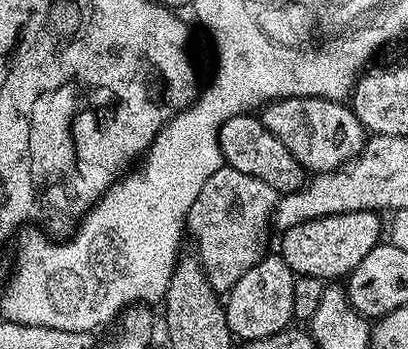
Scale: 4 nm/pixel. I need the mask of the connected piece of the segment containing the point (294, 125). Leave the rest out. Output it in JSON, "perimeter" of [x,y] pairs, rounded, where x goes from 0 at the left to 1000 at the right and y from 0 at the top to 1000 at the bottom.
{"perimeter":[[[699,278],[657,292],[637,318],[650,364],[723,444],[757,493],[804,493],[863,458],[900,404],[892,358],[841,292],[779,278]]]}

